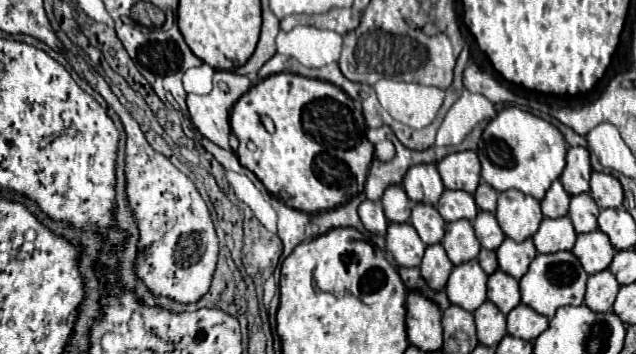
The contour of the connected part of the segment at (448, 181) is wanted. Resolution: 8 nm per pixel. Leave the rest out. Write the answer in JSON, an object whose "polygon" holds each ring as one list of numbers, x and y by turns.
{"polygon":[[454,152,436,164,444,188,474,194,480,184,480,162,476,152]]}

